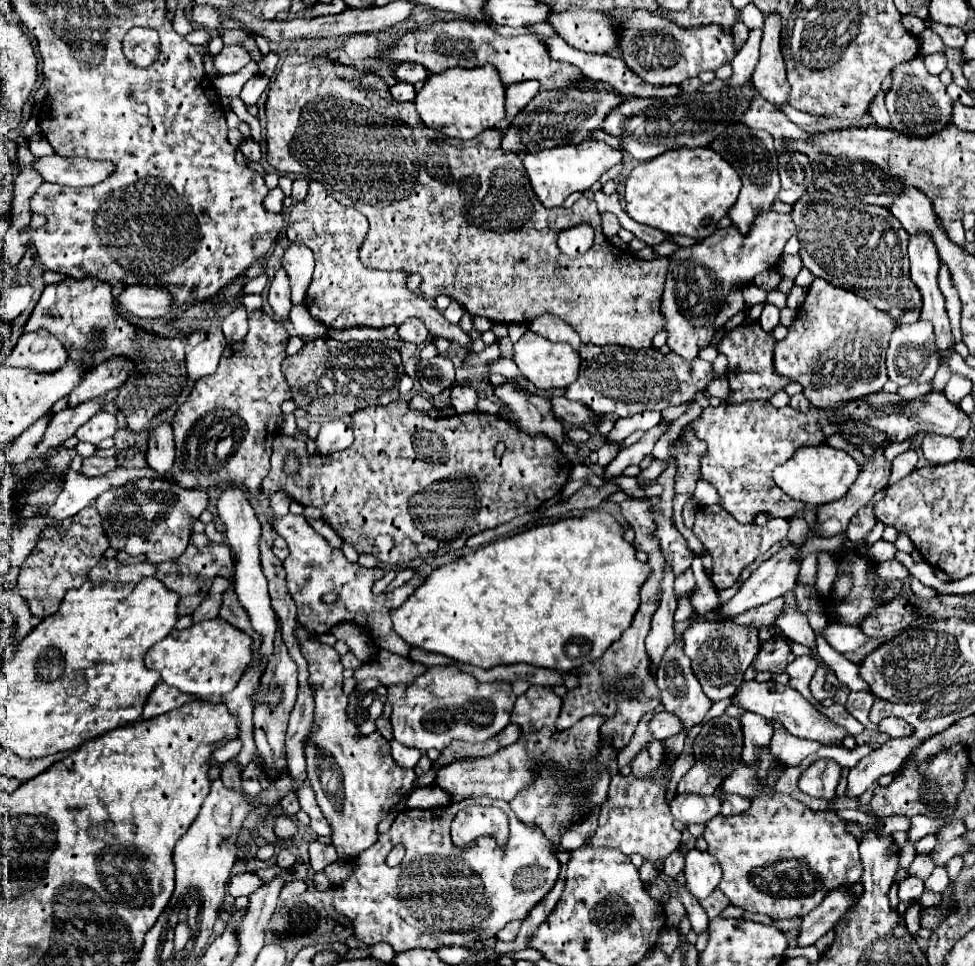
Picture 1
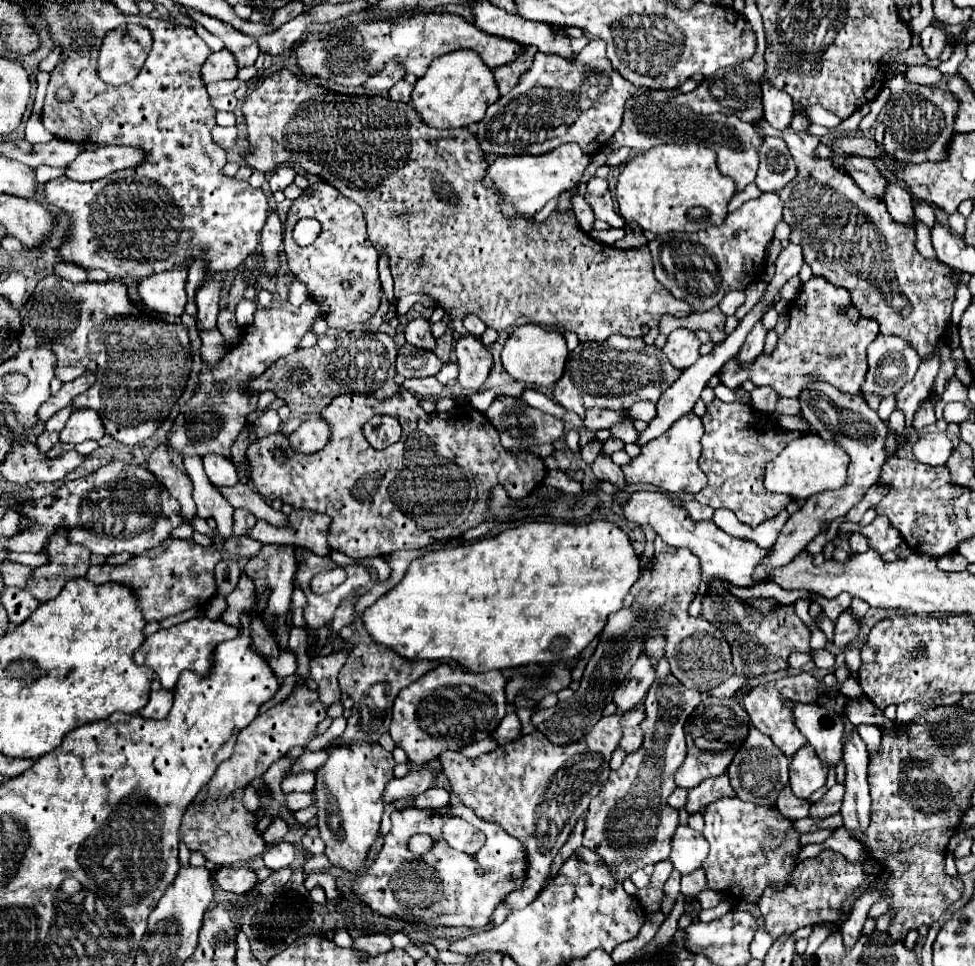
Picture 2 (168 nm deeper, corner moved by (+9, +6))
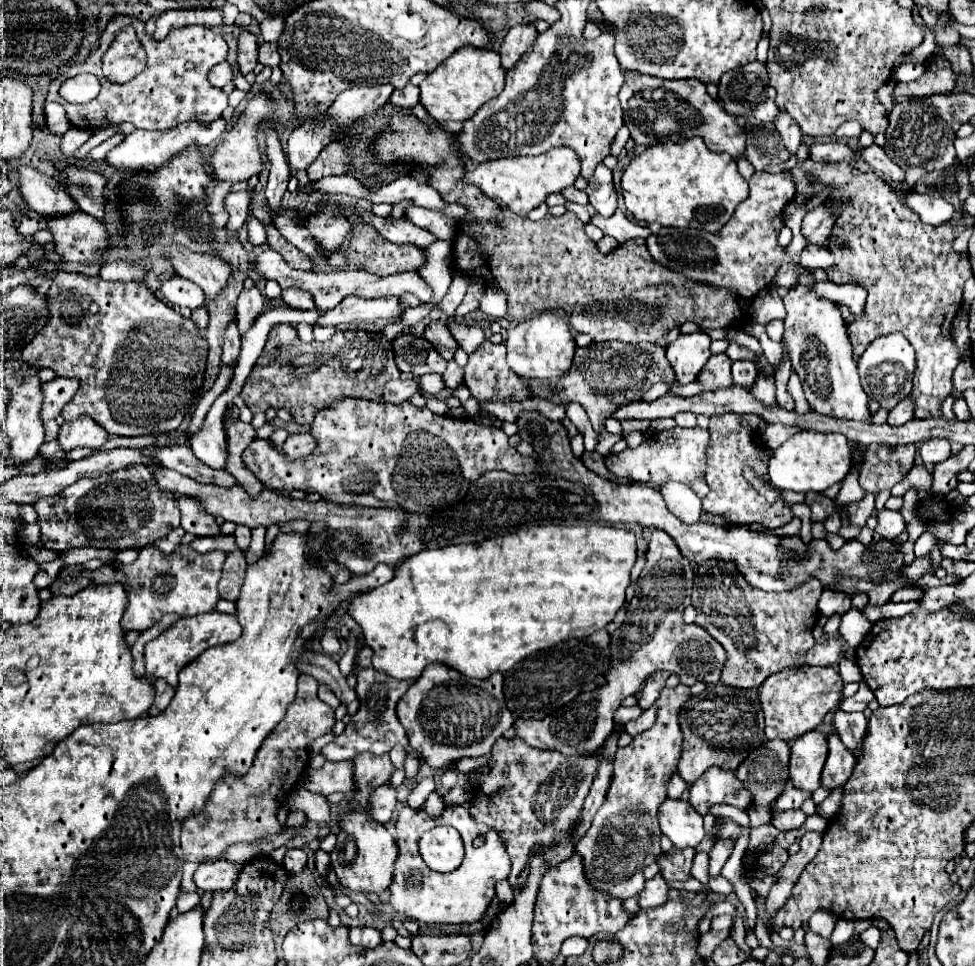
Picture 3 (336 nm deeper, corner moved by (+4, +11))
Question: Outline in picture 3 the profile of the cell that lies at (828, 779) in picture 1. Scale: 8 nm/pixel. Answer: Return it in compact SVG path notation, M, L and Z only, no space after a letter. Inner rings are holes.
M808 732L790 746L790 780L796 788L814 792L822 786L820 772L828 756L828 742L822 732Z

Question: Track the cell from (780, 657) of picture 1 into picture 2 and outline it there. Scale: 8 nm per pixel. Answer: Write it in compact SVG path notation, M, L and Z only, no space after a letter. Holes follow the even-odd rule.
M725 583L709 585L709 591L705 593L701 603L701 617L711 621L713 625L719 625L719 629L723 629L723 635L731 645L731 655L733 655L733 665L737 675L759 677L759 675L783 671L789 669L791 653L811 651L809 647L811 629L795 615L793 605L779 605L771 613L757 613L745 607L743 601L737 599L733 593L729 593Z

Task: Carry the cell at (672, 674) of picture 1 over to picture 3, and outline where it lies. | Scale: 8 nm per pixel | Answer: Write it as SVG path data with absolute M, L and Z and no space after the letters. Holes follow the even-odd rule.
M676 686L664 688L656 700L658 718L654 726L642 736L636 736L628 748L618 748L614 758L614 774L606 794L604 804L596 812L590 830L576 844L576 852L584 856L584 866L588 880L620 900L628 900L642 892L644 868L660 858L660 824L658 812L660 804L668 798L666 788L676 774L676 764L682 756L682 730L680 730L680 710L690 698L690 688Z

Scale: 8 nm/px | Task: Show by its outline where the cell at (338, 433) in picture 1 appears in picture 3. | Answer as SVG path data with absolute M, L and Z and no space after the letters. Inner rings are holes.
M304 432L304 434L292 434L288 436L288 440L284 442L284 452L292 458L304 458L308 454L314 452L316 448L316 440L310 432Z

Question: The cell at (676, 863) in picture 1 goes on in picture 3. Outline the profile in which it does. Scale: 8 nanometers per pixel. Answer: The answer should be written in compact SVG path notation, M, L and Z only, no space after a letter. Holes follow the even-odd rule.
M656 874L652 880L646 880L646 886L640 894L640 908L658 908L662 906L668 898L668 882L664 880L662 874Z

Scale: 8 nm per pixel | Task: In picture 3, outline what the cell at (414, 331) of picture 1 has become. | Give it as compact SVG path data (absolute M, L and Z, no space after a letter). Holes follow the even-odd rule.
M440 320L430 322L424 328L424 338L436 348L436 352L444 358L444 360L452 360L454 358L454 350L458 348L458 342L454 340L454 336L450 334L448 326Z

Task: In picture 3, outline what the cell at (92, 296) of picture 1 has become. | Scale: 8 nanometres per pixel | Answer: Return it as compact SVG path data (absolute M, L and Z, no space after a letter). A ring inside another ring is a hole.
M60 270L52 278L52 284L46 292L46 302L48 302L48 308L50 308L48 324L44 324L44 328L32 338L32 342L26 344L26 348L22 350L22 360L36 366L36 368L52 368L58 376L66 376L66 378L78 376L80 378L80 390L76 392L76 396L62 410L64 420L72 420L72 418L78 418L78 416L86 414L86 416L92 416L108 434L116 434L116 436L162 434L162 432L172 432L182 424L186 412L196 402L198 390L202 388L204 368L206 368L206 354L208 354L208 342L204 338L200 338L200 330L198 330L198 326L192 318L184 318L178 310L174 310L174 308L166 306L164 302L160 302L142 282L106 282L98 276L86 276L86 274L80 274L80 272L64 272L64 270ZM92 302L96 302L100 306L98 314L92 314L88 310Z

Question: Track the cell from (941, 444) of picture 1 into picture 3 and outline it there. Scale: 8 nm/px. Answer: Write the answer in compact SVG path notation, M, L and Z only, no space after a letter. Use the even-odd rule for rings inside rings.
M930 438L920 446L920 458L926 466L934 466L950 458L950 442L946 438Z

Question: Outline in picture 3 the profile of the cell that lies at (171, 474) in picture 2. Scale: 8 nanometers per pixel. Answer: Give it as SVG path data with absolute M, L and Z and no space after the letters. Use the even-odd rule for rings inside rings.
M176 496L180 514L182 514L182 528L194 536L216 536L218 524L214 522L214 516L208 516L204 512L200 500L192 496Z

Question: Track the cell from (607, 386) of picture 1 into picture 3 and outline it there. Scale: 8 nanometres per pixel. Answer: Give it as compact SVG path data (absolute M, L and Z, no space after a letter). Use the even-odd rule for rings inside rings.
M592 342L590 346L576 348L572 368L566 376L562 376L558 380L556 390L558 390L558 396L564 404L568 404L568 402L582 404L594 430L600 434L598 444L596 444L596 452L602 456L608 456L612 446L620 438L612 436L604 430L606 418L610 418L616 408L620 408L628 402L640 400L650 390L650 386L654 386L658 382L664 382L668 386L670 384L680 386L680 382L676 382L674 370L668 366L668 360L662 354L662 350L658 350L658 348L650 350L650 348L640 348L640 346L624 348L622 342Z

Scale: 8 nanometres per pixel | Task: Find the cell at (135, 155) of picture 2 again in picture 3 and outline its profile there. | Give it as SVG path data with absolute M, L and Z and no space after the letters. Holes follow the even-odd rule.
M218 118L210 124L200 124L200 122L186 122L170 130L158 130L158 132L148 132L148 130L134 130L130 136L126 136L116 148L112 148L106 154L106 162L116 168L116 170L140 170L148 166L160 166L166 160L170 160L176 152L180 152L188 144L200 144L208 146L214 140L218 140L226 132L226 120Z

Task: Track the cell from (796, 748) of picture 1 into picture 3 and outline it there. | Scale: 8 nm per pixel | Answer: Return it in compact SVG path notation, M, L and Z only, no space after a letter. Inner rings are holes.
M784 668L764 680L758 688L758 696L762 702L762 712L766 720L766 736L780 738L792 744L802 734L816 730L822 718L838 706L842 700L842 678L834 668Z

